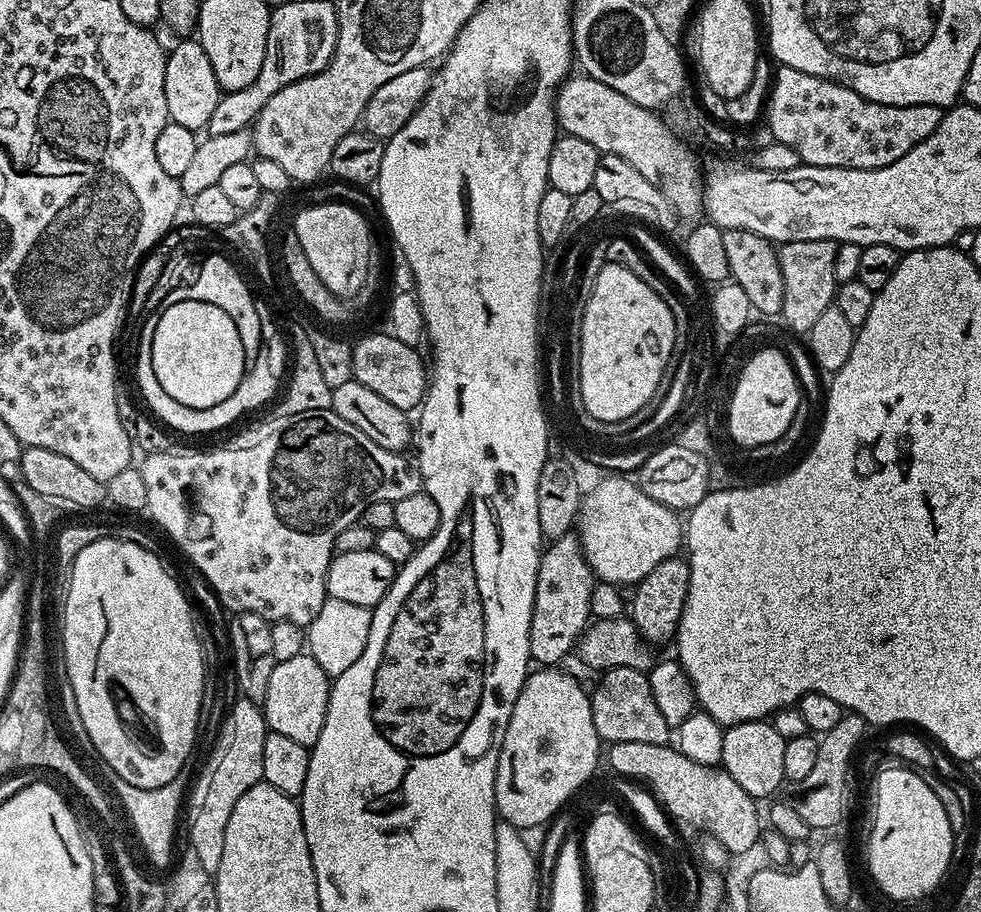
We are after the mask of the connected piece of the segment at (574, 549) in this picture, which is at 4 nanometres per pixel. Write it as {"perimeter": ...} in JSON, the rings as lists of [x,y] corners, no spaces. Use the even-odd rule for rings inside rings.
{"perimeter":[[[575,535],[559,536],[543,549],[530,622],[530,654],[537,665],[559,665],[559,660],[568,651],[573,651],[581,633],[590,624],[593,583],[592,568],[586,562],[580,541]]]}

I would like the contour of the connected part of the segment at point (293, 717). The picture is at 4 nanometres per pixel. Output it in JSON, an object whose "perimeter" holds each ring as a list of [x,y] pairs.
{"perimeter":[[[311,654],[279,661],[274,666],[274,674],[270,674],[270,686],[266,686],[266,698],[262,705],[264,721],[271,731],[286,734],[286,738],[305,746],[314,745],[326,722],[329,691],[330,677]]]}

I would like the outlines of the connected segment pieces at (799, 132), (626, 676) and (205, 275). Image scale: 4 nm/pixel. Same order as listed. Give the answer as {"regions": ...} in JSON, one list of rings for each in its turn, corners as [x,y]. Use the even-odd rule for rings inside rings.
{"regions":[[[[780,66],[775,69],[766,97],[767,112],[766,123],[776,143],[793,148],[805,164],[819,168],[881,168],[898,162],[902,154],[910,154],[914,146],[930,138],[930,134],[938,130],[942,108],[939,104],[879,104],[864,100],[853,88],[837,84],[835,80],[824,80],[814,74],[802,74],[802,70]]],[[[611,668],[601,675],[596,689],[591,689],[590,699],[594,714],[594,730],[601,741],[608,744],[618,742],[650,742],[668,744],[670,726],[666,718],[654,706],[654,696],[650,694],[647,671],[630,668]]],[[[220,254],[207,255],[203,262],[206,264],[206,270],[198,270],[192,280],[196,284],[196,288],[193,288],[191,283],[187,283],[180,288],[170,291],[161,300],[157,308],[153,307],[149,311],[145,329],[136,338],[137,344],[140,344],[136,378],[140,392],[150,408],[148,410],[155,419],[158,419],[171,431],[173,431],[172,429],[176,430],[182,436],[209,435],[212,424],[196,424],[196,416],[192,416],[192,406],[184,404],[184,400],[175,400],[172,392],[165,390],[163,382],[158,382],[158,373],[156,372],[156,328],[160,328],[160,320],[164,320],[166,313],[178,310],[180,304],[193,304],[195,308],[209,308],[215,312],[225,311],[228,315],[228,324],[232,324],[232,328],[236,328],[236,340],[240,340],[242,356],[252,356],[258,359],[254,355],[254,348],[245,348],[245,346],[259,346],[262,348],[264,344],[256,298],[254,294],[246,294],[248,290],[244,290],[245,286],[242,286],[242,283],[247,279],[238,280],[242,272],[234,274],[238,266]],[[188,420],[192,420],[192,428],[188,428]]]]}

